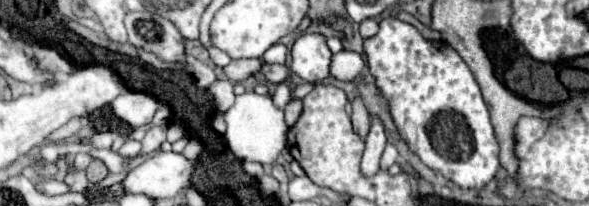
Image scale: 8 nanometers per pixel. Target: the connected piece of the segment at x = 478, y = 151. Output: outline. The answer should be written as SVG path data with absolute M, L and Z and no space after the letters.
M383 18L377 36L363 40L363 54L367 58L369 70L373 72L379 94L389 104L391 118L401 138L425 166L441 172L461 188L483 188L497 176L501 168L499 144L493 136L487 104L473 72L451 46L441 41L435 44L425 40L415 26L401 22L399 18Z

